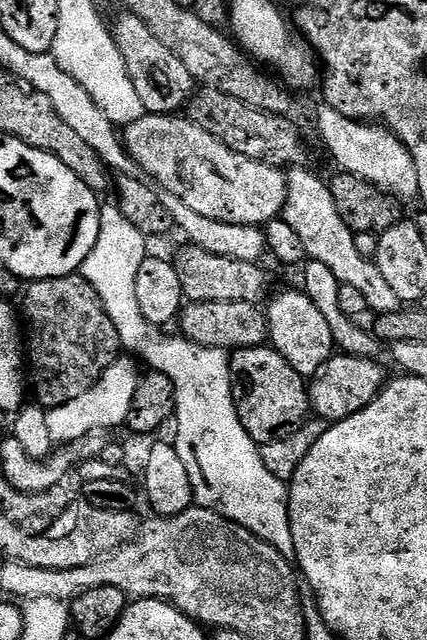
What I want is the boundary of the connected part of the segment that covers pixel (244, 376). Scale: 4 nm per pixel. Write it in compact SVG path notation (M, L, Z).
M268 345L232 351L230 366L233 372L233 399L239 412L243 428L258 444L283 440L311 417L309 387L287 360L277 350Z

